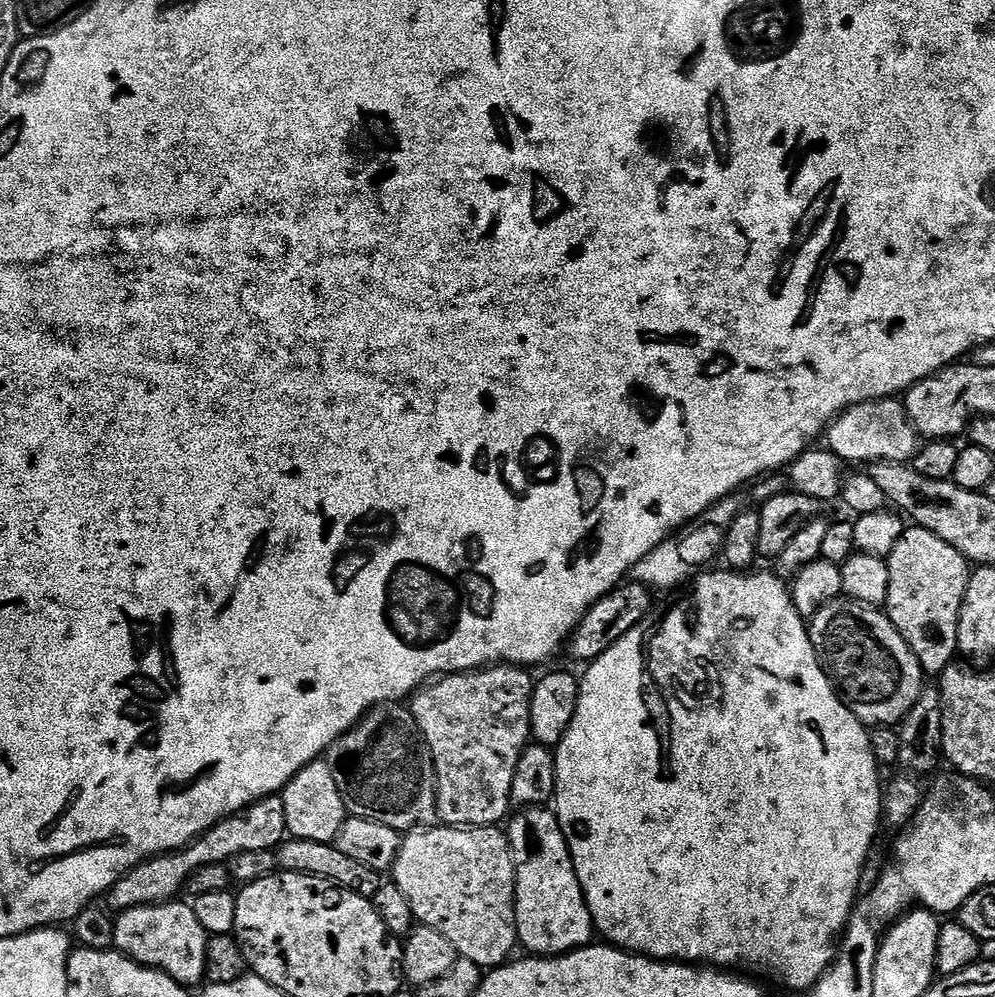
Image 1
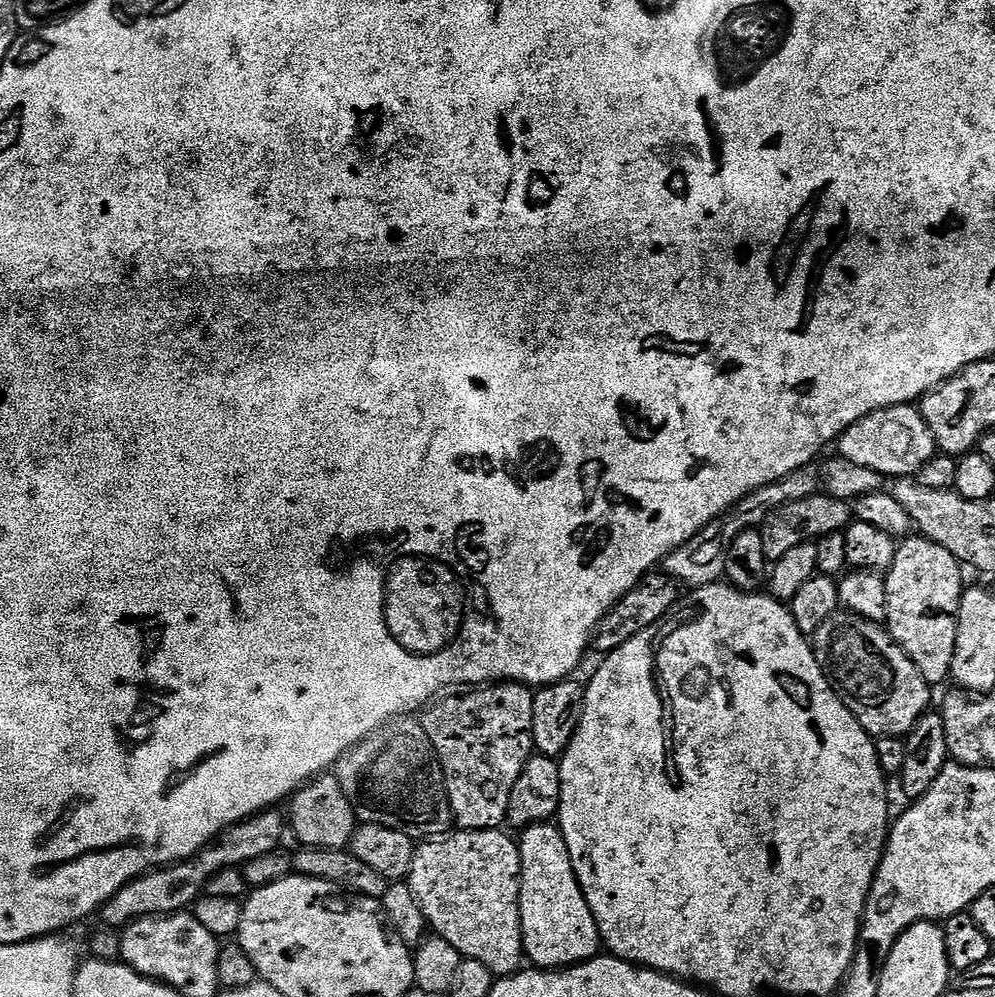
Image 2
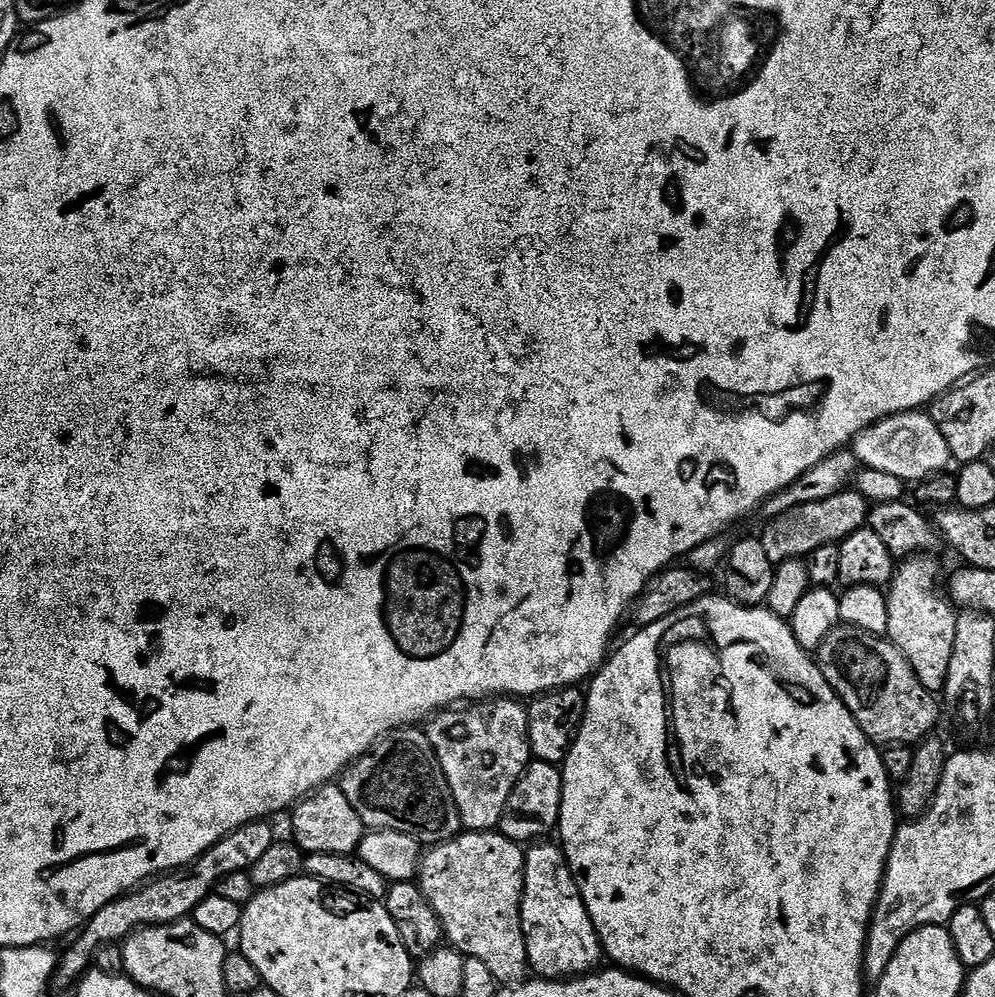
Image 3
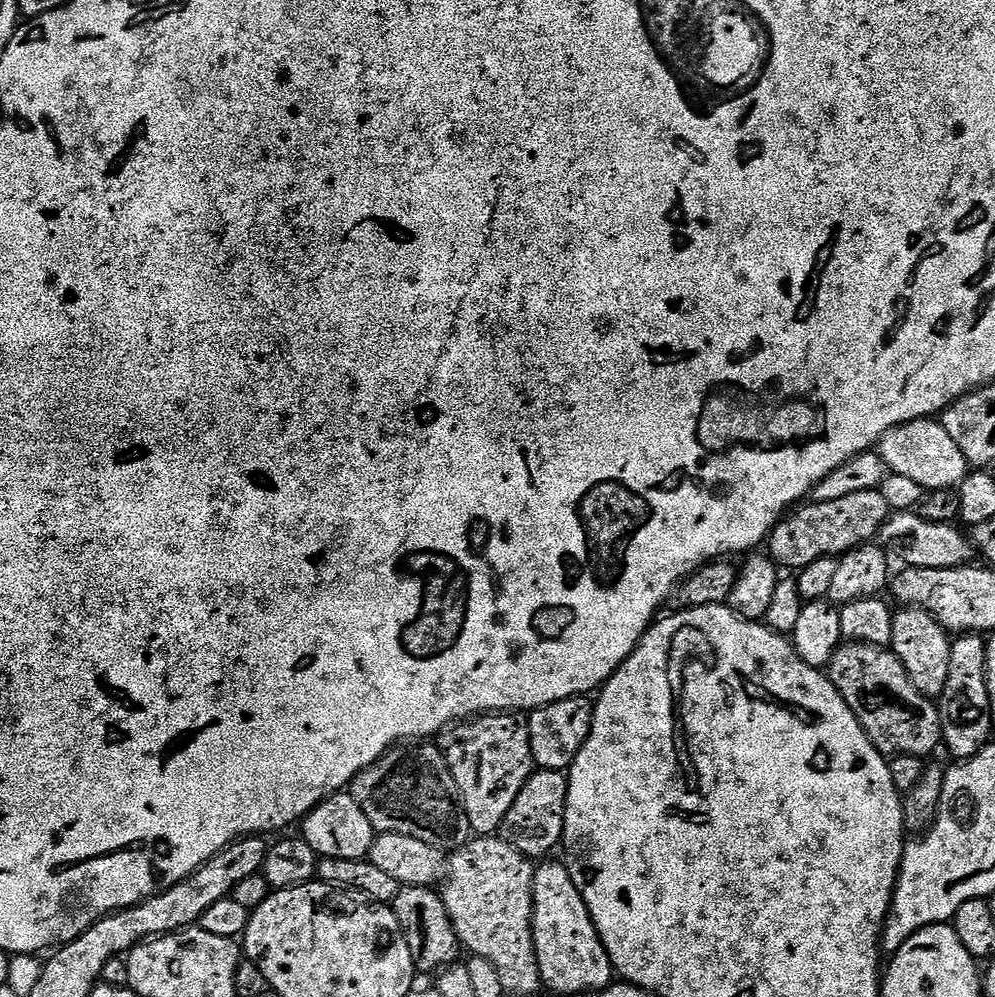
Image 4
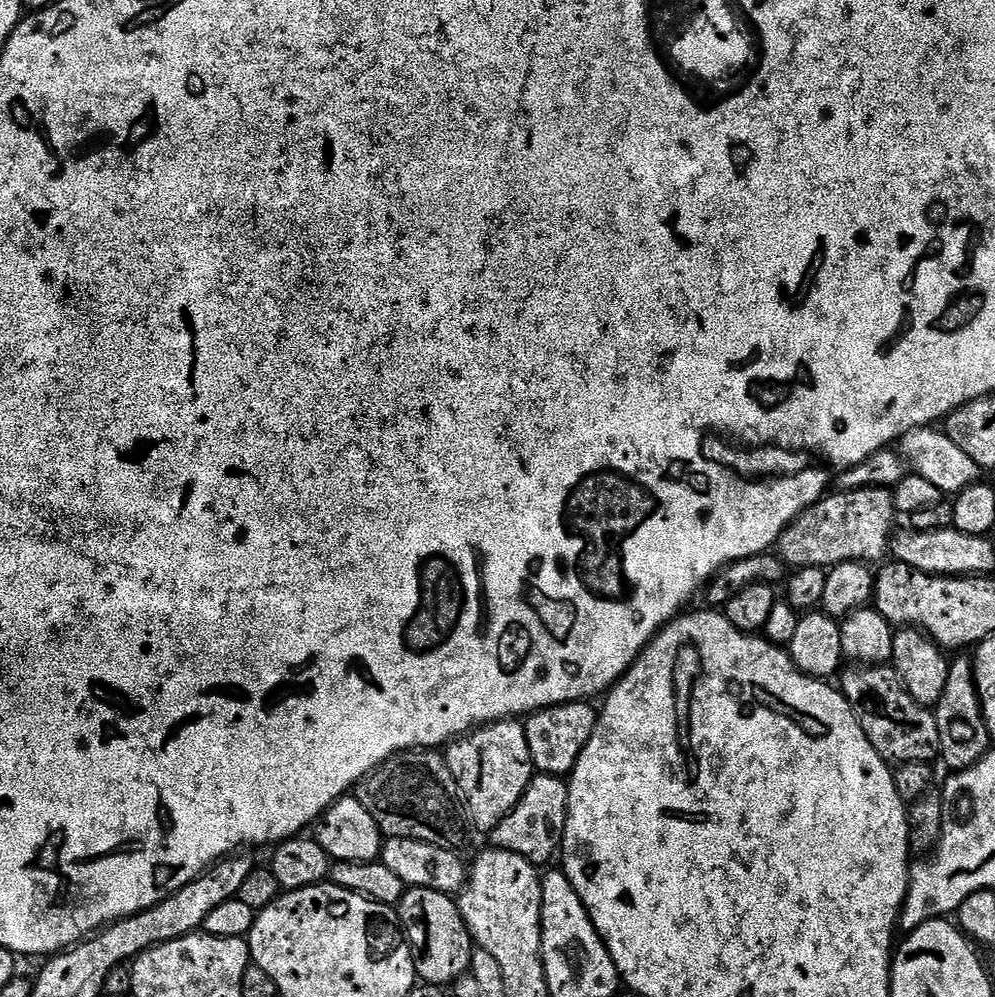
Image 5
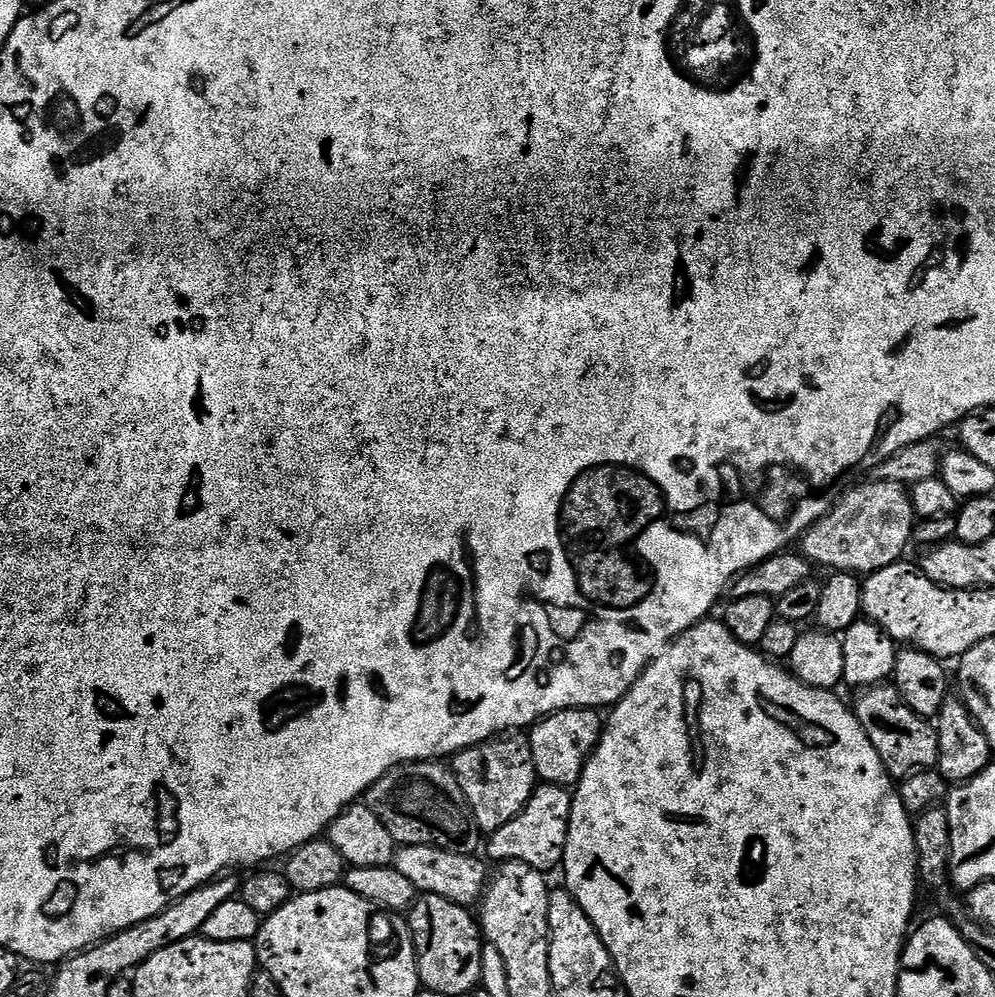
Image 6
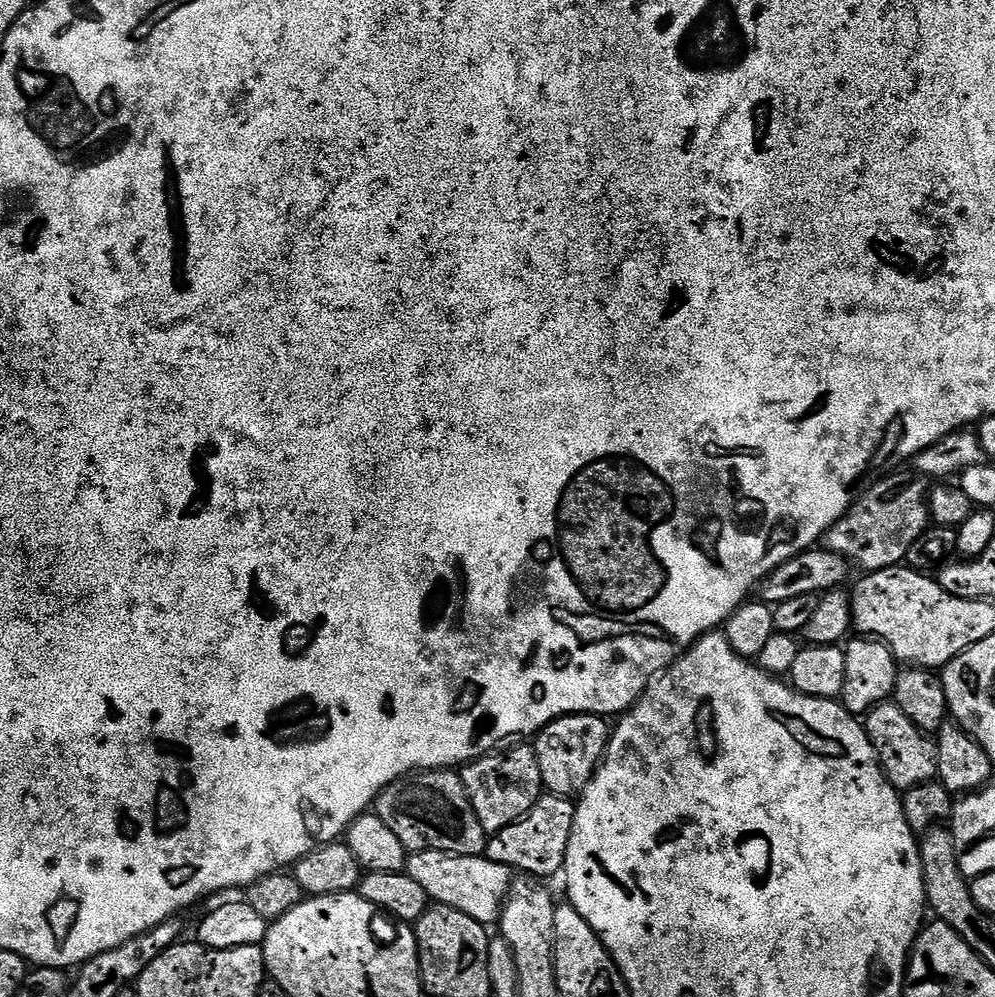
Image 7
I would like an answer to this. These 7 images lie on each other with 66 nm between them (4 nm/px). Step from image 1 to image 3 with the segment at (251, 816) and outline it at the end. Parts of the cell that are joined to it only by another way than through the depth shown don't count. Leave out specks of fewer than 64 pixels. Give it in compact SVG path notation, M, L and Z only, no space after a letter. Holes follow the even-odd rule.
M267 819L253 820L251 824L234 830L226 838L210 846L210 850L201 854L193 864L149 879L139 888L134 888L125 896L119 896L114 902L102 906L102 910L98 910L98 914L94 914L94 918L90 918L79 935L71 941L73 944L65 950L64 956L62 952L55 979L79 981L93 967L96 950L103 944L123 942L140 928L151 928L154 924L173 924L179 920L189 919L193 910L207 896L215 893L218 882L222 882L226 874L251 870L254 862L258 862L258 858L263 858L266 850L270 850L270 846L276 844L278 833L268 824L271 823Z

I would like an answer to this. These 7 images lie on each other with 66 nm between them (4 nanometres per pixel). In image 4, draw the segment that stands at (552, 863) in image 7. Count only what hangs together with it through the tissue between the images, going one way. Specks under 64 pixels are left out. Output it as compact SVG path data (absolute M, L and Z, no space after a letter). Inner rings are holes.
M545 768L533 771L532 777L518 790L514 806L510 806L506 818L502 818L500 839L506 841L529 860L536 862L548 858L552 851L561 847L566 822L566 798L568 797L568 777L558 770ZM539 856L544 856L540 857Z

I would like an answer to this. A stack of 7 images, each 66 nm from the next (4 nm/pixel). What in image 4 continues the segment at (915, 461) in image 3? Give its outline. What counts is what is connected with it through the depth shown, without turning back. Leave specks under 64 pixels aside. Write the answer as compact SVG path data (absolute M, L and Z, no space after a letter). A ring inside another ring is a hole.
M936 418L911 420L897 428L891 428L880 439L878 451L889 473L911 478L926 490L955 489L968 477L970 471L968 459L964 457L962 450L958 450L954 438L946 434L943 423Z

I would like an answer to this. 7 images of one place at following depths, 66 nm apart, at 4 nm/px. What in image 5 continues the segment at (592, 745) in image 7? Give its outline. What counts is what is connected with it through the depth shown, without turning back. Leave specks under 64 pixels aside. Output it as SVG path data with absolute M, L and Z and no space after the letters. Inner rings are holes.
M588 702L555 704L553 708L541 708L540 711L531 713L523 721L526 742L530 742L532 767L537 773L563 777L571 774L582 750L586 750L586 742L590 742L596 729L598 712L592 706Z

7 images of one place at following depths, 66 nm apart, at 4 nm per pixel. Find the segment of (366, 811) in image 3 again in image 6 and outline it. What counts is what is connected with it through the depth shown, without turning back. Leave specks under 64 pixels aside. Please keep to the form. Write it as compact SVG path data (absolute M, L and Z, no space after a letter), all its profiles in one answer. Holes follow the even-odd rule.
M447 763L399 764L378 778L378 782L374 782L374 786L364 793L362 800L370 810L374 810L374 814L378 814L382 826L390 830L397 845L430 846L463 856L471 856L479 844L481 847L480 827L466 802L466 794L462 794L462 786L458 786L456 775Z

